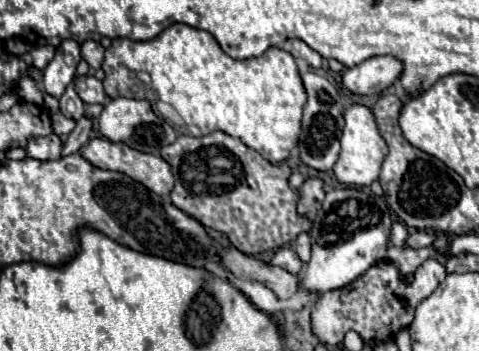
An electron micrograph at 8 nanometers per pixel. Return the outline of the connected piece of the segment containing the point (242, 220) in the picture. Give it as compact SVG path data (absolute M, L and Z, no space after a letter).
M223 131L205 137L179 135L173 145L161 149L161 157L173 167L173 205L205 227L225 233L235 249L259 255L285 247L302 231L310 233L311 222L297 215L297 195L287 183L291 169L285 163L269 163L239 139Z

